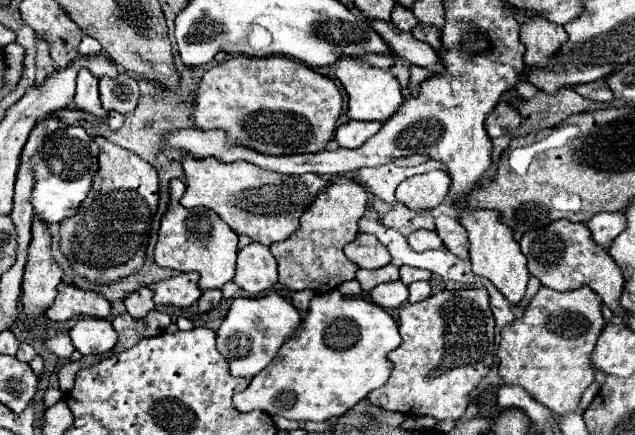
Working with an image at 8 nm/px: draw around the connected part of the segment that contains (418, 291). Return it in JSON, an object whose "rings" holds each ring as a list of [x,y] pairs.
{"rings":[[[415,281],[409,285],[409,303],[423,301],[431,295],[431,285],[427,281]]]}

